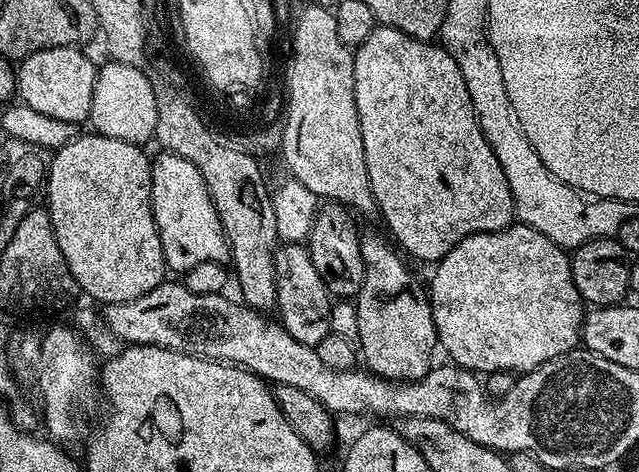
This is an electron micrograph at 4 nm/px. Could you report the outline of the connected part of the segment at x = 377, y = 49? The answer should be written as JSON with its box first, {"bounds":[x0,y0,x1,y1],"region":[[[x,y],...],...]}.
{"bounds":[352,26,515,262],"region":[[[378,26],[352,52],[354,58],[354,93],[356,94],[356,110],[360,118],[360,134],[364,138],[364,158],[368,166],[370,189],[374,195],[377,211],[382,211],[386,224],[390,227],[389,235],[394,235],[393,243],[407,257],[415,256],[418,260],[437,262],[445,258],[448,250],[452,250],[464,238],[472,234],[499,232],[515,223],[514,199],[512,190],[508,190],[508,178],[504,178],[504,170],[500,162],[496,162],[496,154],[492,154],[492,146],[484,138],[478,125],[476,114],[472,110],[472,98],[468,98],[468,86],[464,86],[464,74],[460,74],[460,66],[456,66],[456,58],[446,53],[445,48],[434,42],[417,40],[415,36],[404,34],[395,28]]]}

